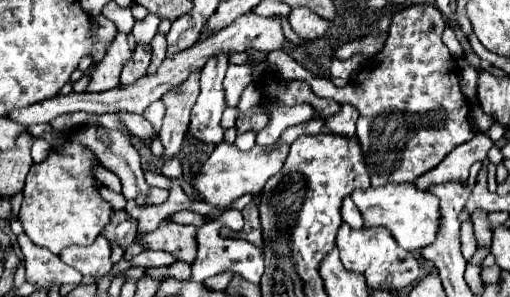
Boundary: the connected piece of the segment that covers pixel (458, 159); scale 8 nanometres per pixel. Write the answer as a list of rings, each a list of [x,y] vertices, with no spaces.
[[[477,132],[469,142],[457,146],[457,150],[447,154],[445,160],[439,166],[421,174],[421,178],[417,178],[413,184],[415,184],[417,190],[427,192],[435,184],[445,184],[445,182],[451,182],[451,180],[467,182],[471,164],[487,158],[487,152],[491,148],[493,148],[493,142],[485,134]]]

